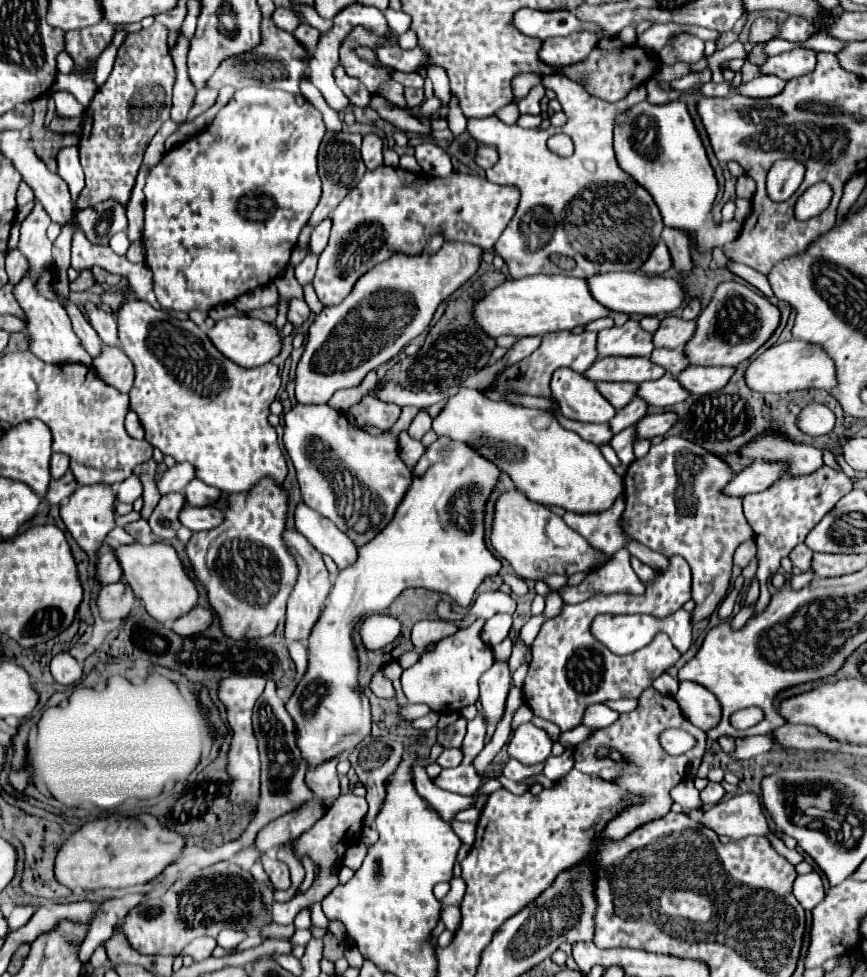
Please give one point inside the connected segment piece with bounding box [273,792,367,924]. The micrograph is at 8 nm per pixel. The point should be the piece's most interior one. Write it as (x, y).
(325, 844)

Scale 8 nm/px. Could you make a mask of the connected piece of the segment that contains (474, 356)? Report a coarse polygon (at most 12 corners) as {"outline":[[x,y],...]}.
{"outline":[[485,272],[449,300],[421,350],[385,380],[439,392],[481,370],[493,352],[473,304],[503,284]]}

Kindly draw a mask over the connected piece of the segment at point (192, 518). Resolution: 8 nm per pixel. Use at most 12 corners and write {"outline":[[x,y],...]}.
{"outline":[[185,506],[181,524],[193,532],[213,530],[225,520],[217,506]]}

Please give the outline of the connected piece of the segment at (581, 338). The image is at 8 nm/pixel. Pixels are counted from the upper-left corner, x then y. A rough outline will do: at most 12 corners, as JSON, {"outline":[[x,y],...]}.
{"outline":[[595,332],[545,334],[511,366],[489,398],[551,396],[557,368],[583,374],[597,360]]}

